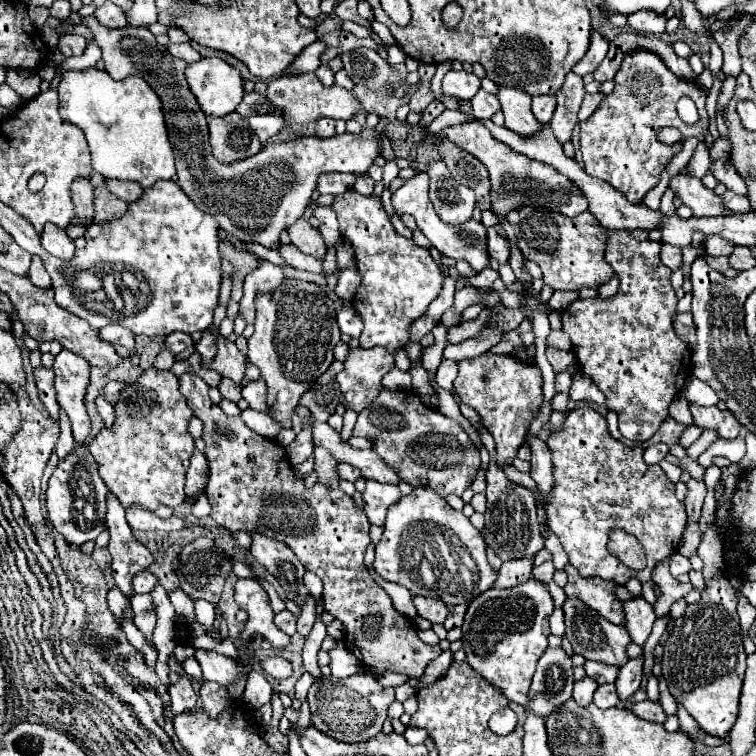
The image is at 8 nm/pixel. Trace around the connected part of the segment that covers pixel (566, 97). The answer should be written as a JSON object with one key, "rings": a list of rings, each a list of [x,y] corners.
{"rings":[[[573,71],[565,77],[565,83],[557,91],[557,109],[553,113],[553,119],[549,121],[549,127],[553,129],[557,141],[565,143],[571,139],[573,127],[577,123],[577,111],[581,107],[581,101],[585,97],[583,79],[577,77]]]}

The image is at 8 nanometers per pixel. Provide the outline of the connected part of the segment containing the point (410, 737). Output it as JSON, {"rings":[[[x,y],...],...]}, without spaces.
{"rings":[[[407,727],[403,735],[407,737],[407,743],[411,743],[411,745],[425,743],[429,739],[429,733],[425,729],[421,729],[421,727]]]}

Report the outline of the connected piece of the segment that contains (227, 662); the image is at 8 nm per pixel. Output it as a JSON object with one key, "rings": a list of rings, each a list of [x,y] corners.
{"rings":[[[197,649],[195,659],[199,661],[205,679],[217,681],[223,687],[227,687],[229,683],[235,681],[235,675],[237,675],[237,661],[235,659],[219,655],[215,651],[205,651],[205,649]]]}

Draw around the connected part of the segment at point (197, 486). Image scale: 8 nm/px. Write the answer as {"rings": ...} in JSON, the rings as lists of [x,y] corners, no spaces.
{"rings":[[[195,449],[191,457],[191,465],[187,469],[187,485],[185,485],[187,497],[197,497],[205,489],[207,477],[209,477],[207,459],[199,449]]]}

